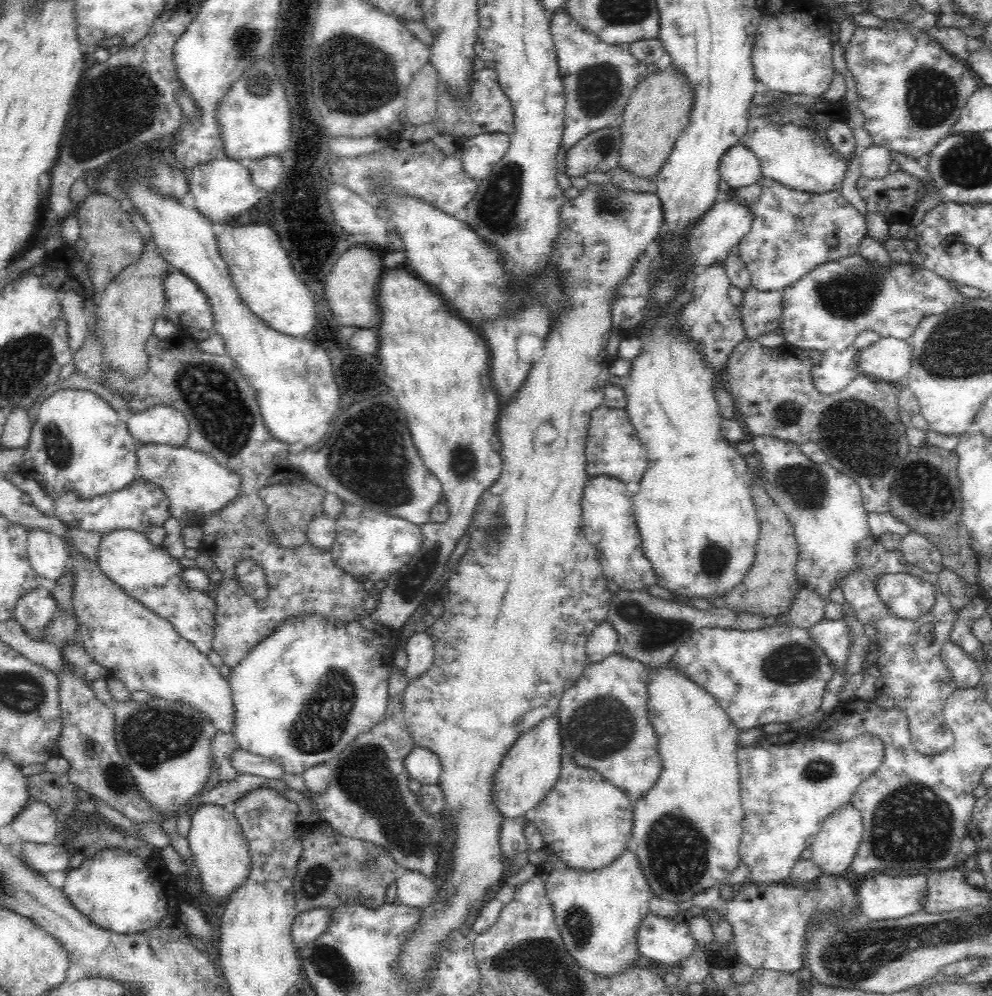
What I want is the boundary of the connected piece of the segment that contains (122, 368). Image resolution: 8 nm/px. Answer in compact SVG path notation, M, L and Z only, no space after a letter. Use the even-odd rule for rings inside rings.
M128 208L132 224L143 236L145 245L142 256L124 268L96 298L97 334L102 342L102 360L110 363L116 371L124 373L130 379L137 379L148 366L150 355L145 350L148 338L153 336L154 323L163 315L166 297L164 297L164 278L172 270L169 263L156 249L156 243L151 239L144 216L135 208Z

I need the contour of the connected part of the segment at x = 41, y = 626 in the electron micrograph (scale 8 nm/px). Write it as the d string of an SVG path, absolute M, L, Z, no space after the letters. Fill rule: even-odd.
M43 584L34 590L28 590L28 594L16 602L13 619L32 640L42 641L48 624L57 612L56 607L50 585Z

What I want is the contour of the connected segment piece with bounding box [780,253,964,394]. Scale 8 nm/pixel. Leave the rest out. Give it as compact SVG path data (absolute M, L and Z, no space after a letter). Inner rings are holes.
M859 253L816 266L785 288L782 296L780 333L788 345L821 352L822 358L811 370L814 386L821 394L844 390L860 373L854 341L861 333L871 331L882 338L908 341L926 316L944 314L964 302L954 283L934 272L896 262L885 270Z

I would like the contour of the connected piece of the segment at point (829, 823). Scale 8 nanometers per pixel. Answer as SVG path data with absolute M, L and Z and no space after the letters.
M849 802L824 820L810 845L811 859L823 873L842 875L863 838L862 815Z

